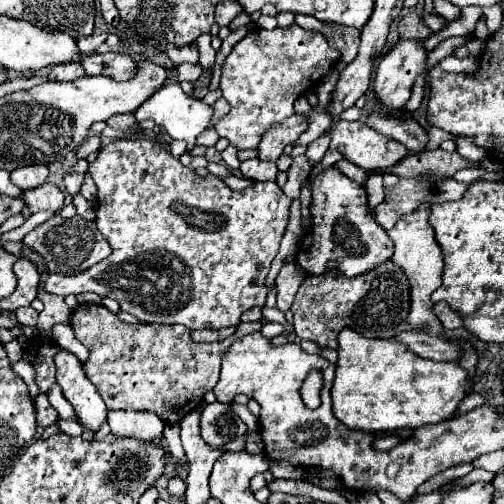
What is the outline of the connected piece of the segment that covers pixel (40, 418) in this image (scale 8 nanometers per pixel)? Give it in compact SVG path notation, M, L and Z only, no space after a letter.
M40 392L40 394L34 398L34 406L36 406L36 422L38 422L42 428L46 428L46 426L50 426L50 424L54 424L54 422L58 420L58 412L50 406L46 394Z

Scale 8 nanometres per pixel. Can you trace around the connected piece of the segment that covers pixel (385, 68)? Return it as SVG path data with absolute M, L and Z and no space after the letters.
M400 40L376 66L374 94L390 110L402 110L410 98L412 84L424 72L426 50L418 40Z

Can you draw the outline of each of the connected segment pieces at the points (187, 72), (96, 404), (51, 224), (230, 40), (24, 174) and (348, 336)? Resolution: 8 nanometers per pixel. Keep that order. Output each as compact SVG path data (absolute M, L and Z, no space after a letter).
M180 64L178 66L178 76L176 76L176 82L184 82L184 80L190 80L190 82L196 82L202 74L202 66L200 64Z
M60 350L54 356L56 364L56 382L60 384L64 398L74 406L80 422L94 432L106 420L108 408L100 398L96 386L86 378L80 360L68 350Z
M60 214L52 216L44 224L34 228L32 232L28 232L22 238L22 244L34 248L34 252L38 252L44 258L50 272L66 274L66 276L74 276L78 272L84 272L86 268L90 268L90 266L102 262L104 258L108 258L110 252L112 252L108 240L98 232L96 222L88 222L80 216L64 220Z
M242 26L234 31L231 31L228 37L222 41L222 45L216 52L216 60L214 64L214 76L210 82L210 90L216 90L220 84L221 68L226 56L232 51L232 48L248 34L248 26Z
M42 164L22 166L22 168L16 168L14 172L10 172L12 184L18 186L20 190L30 190L30 188L36 188L36 186L44 184L46 176L48 176L48 168L42 166Z
M352 330L338 334L338 364L332 386L332 412L352 430L382 434L398 428L422 428L426 424L438 424L454 418L458 404L470 390L470 374L454 362L434 362L416 356L398 340L370 340Z

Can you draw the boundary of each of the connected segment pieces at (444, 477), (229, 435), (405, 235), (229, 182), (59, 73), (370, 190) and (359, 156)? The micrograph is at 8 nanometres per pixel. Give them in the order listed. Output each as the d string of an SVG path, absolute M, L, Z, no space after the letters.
M463 463L449 468L444 472L438 473L436 476L432 477L421 485L417 489L415 496L433 492L434 490L439 489L444 484L447 484L455 479L464 477L470 471L472 471L473 468L474 467L472 463Z
M222 402L206 404L202 410L200 430L206 444L214 448L222 448L228 440L232 440L236 436L236 424L230 404L222 404Z
M422 204L414 214L402 216L396 226L392 230L388 230L388 236L394 242L394 256L392 260L404 270L408 282L410 282L410 298L412 298L412 306L410 306L410 316L408 316L408 324L412 328L424 330L430 336L440 336L442 332L442 324L438 322L438 318L432 312L434 302L430 300L430 294L440 288L442 282L442 252L440 246L434 238L432 226L428 222L430 210L426 204Z
M229 175L224 179L227 186L232 188L232 190L241 190L247 188L248 186L254 185L256 182L253 180L248 180L245 178L238 178L234 175Z
M58 64L50 70L48 80L58 80L58 82L74 82L78 78L84 78L86 72L82 72L80 64Z
M376 174L368 178L364 185L367 191L368 203L371 208L376 208L384 200L384 187L382 175Z
M338 120L330 130L330 148L338 148L352 164L364 170L390 168L408 156L408 148L380 132L372 130L364 122Z

